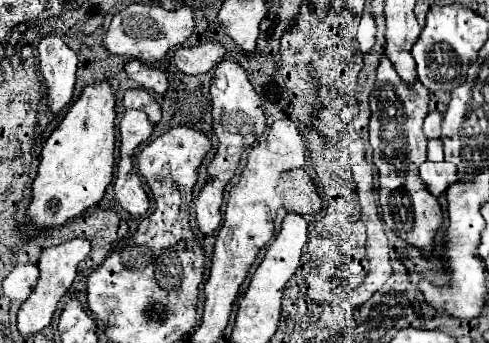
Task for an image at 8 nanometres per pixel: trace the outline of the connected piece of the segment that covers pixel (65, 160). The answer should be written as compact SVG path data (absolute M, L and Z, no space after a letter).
M100 81L86 85L64 121L44 143L38 177L32 187L32 201L28 205L28 219L32 225L64 225L68 219L74 219L104 197L114 173L114 121L116 97L110 83Z

